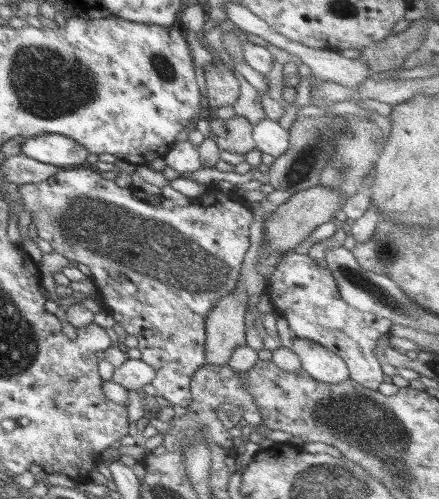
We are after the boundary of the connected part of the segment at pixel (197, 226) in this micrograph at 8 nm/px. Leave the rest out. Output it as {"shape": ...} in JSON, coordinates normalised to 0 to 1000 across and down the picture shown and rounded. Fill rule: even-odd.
{"shape":[[[162,335],[159,339],[134,341],[121,355],[93,367],[64,367],[39,373],[43,395],[52,403],[55,423],[71,429],[75,451],[84,459],[84,471],[103,483],[121,489],[123,503],[150,515],[159,525],[180,527],[203,551],[219,573],[223,591],[237,607],[235,621],[244,623],[271,647],[292,671],[312,677],[317,689],[312,697],[321,705],[321,723],[337,727],[353,737],[353,756],[344,762],[344,772],[358,782],[360,794],[378,800],[405,824],[426,820],[433,812],[437,792],[433,786],[433,768],[437,752],[462,731],[469,729],[467,685],[469,663],[465,647],[472,629],[485,619],[490,605],[510,591],[524,589],[544,565],[544,547],[558,505],[567,499],[567,453],[576,445],[576,427],[567,411],[547,395],[544,385],[531,385],[526,395],[513,391],[497,375],[474,373],[462,399],[431,397],[431,411],[419,415],[401,413],[390,399],[376,399],[369,391],[349,391],[319,387],[303,375],[280,377],[267,373],[262,363],[237,359],[228,347],[207,341],[207,337]]]}

